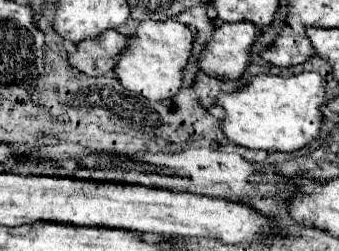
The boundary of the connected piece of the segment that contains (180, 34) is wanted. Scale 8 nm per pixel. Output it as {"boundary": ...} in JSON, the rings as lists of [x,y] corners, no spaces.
{"boundary":[[[173,19],[139,23],[137,33],[131,37],[129,49],[117,59],[115,73],[121,85],[151,101],[163,101],[175,97],[183,87],[183,71],[191,57],[195,39],[197,33],[193,29]]]}

